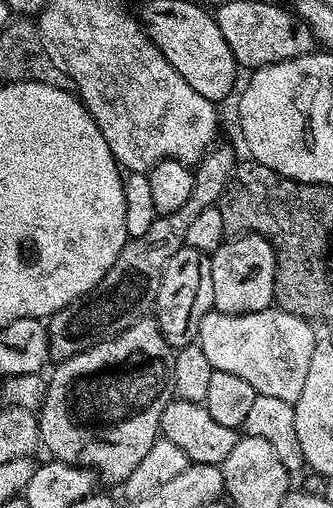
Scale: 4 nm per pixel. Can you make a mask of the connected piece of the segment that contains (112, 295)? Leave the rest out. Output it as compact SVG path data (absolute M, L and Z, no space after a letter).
M216 143L208 149L207 154L194 166L195 182L193 193L189 195L183 207L172 213L156 216L153 227L145 231L145 235L128 239L117 255L113 267L105 271L105 275L92 287L84 297L77 297L73 303L61 307L56 313L46 318L47 352L56 362L69 359L107 337L116 337L121 331L129 328L134 321L140 320L143 313L155 303L155 292L159 289L159 280L163 274L165 263L177 255L177 251L187 244L185 235L193 219L201 215L201 211L216 208L225 187L235 170L237 156L231 145Z

